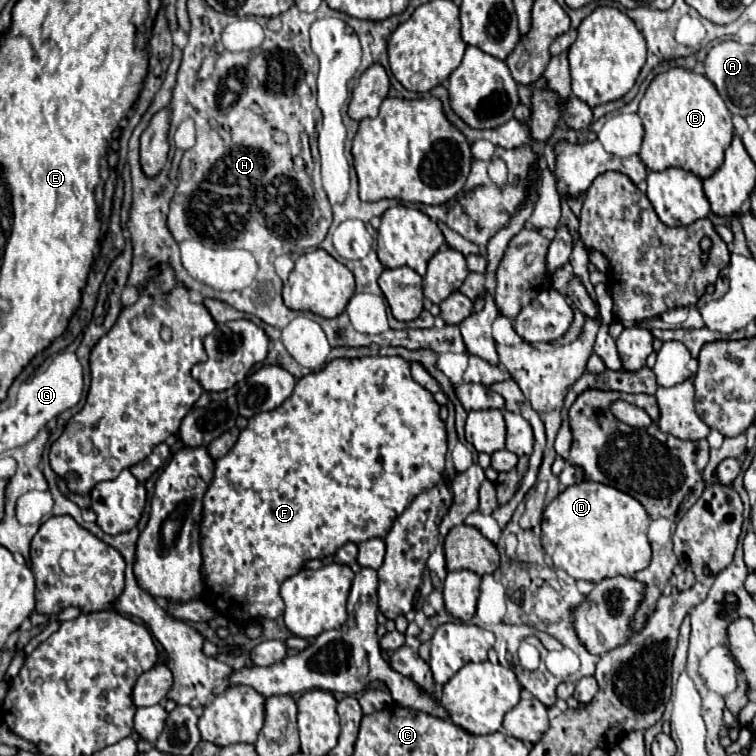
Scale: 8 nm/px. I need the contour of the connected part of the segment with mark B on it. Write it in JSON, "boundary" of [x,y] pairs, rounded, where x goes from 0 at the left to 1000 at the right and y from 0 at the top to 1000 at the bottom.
{"boundary":[[[897,87],[865,101],[847,132],[844,153],[852,164],[849,214],[860,225],[894,220],[913,225],[926,235],[937,235],[958,214],[958,201],[971,180],[968,151],[947,114],[931,98]]]}

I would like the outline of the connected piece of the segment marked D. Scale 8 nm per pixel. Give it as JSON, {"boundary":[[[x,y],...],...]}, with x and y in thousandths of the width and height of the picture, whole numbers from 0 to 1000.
{"boundary":[[[767,638],[741,651],[720,675],[717,722],[730,738],[733,751],[749,757],[759,767],[794,770],[810,762],[839,762],[860,746],[857,717],[860,683],[852,669],[794,638]]]}

